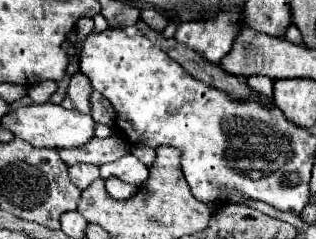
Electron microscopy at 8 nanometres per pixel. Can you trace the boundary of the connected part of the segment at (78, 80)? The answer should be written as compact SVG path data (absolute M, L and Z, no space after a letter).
M82 72L74 74L68 84L68 98L76 104L76 108L82 114L90 112L90 94L92 94L92 84L90 84L88 76Z

